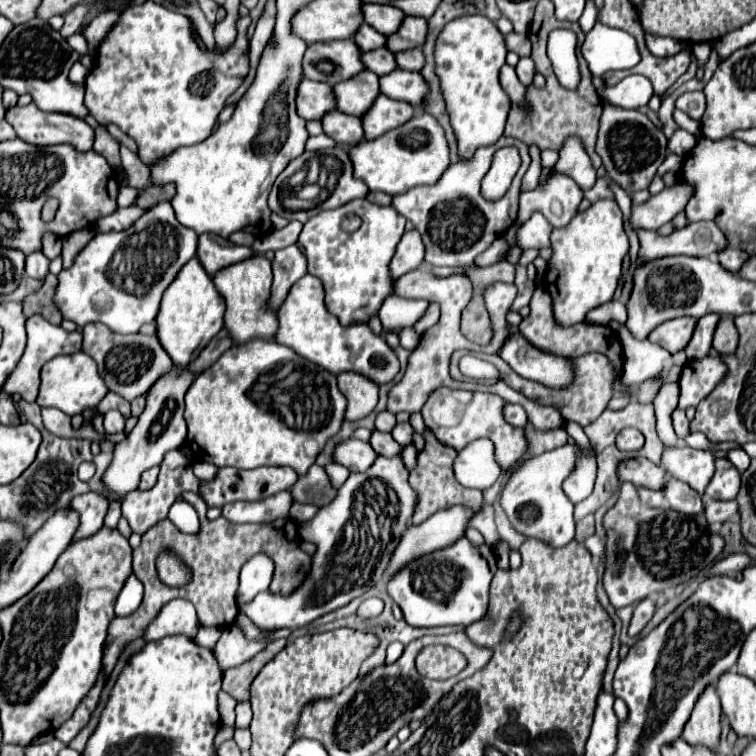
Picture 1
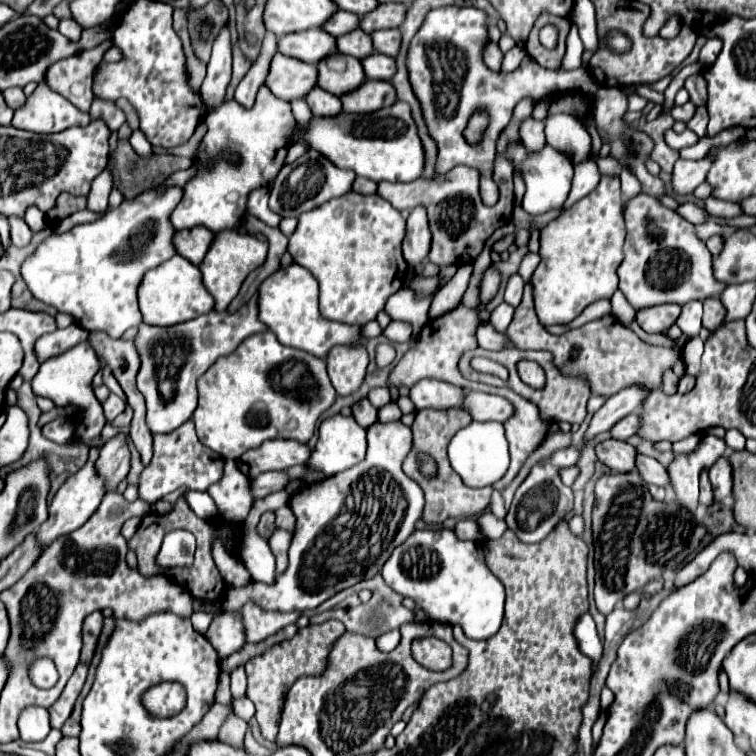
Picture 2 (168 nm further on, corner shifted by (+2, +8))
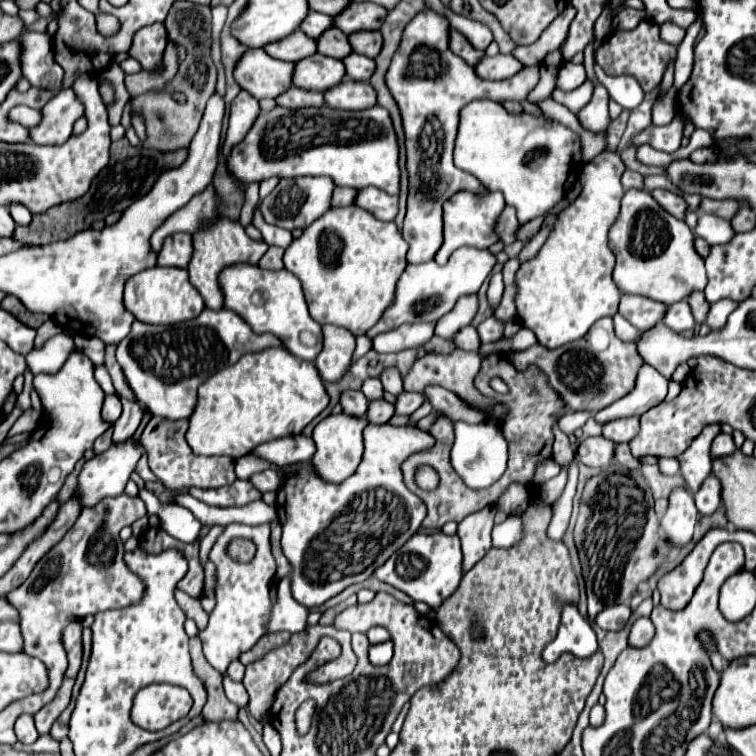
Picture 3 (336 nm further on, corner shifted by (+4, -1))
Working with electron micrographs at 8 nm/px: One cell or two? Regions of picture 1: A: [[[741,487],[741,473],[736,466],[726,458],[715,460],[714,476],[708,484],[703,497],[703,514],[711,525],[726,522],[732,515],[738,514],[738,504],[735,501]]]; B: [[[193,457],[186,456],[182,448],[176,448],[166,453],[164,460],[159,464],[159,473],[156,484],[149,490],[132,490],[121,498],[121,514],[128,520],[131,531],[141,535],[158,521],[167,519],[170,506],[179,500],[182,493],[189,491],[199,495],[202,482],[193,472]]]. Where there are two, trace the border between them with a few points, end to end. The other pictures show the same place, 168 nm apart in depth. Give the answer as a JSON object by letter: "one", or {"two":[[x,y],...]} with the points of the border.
{"A":{"two":[[705,497],[720,499],[734,500]]},"B":"one"}

